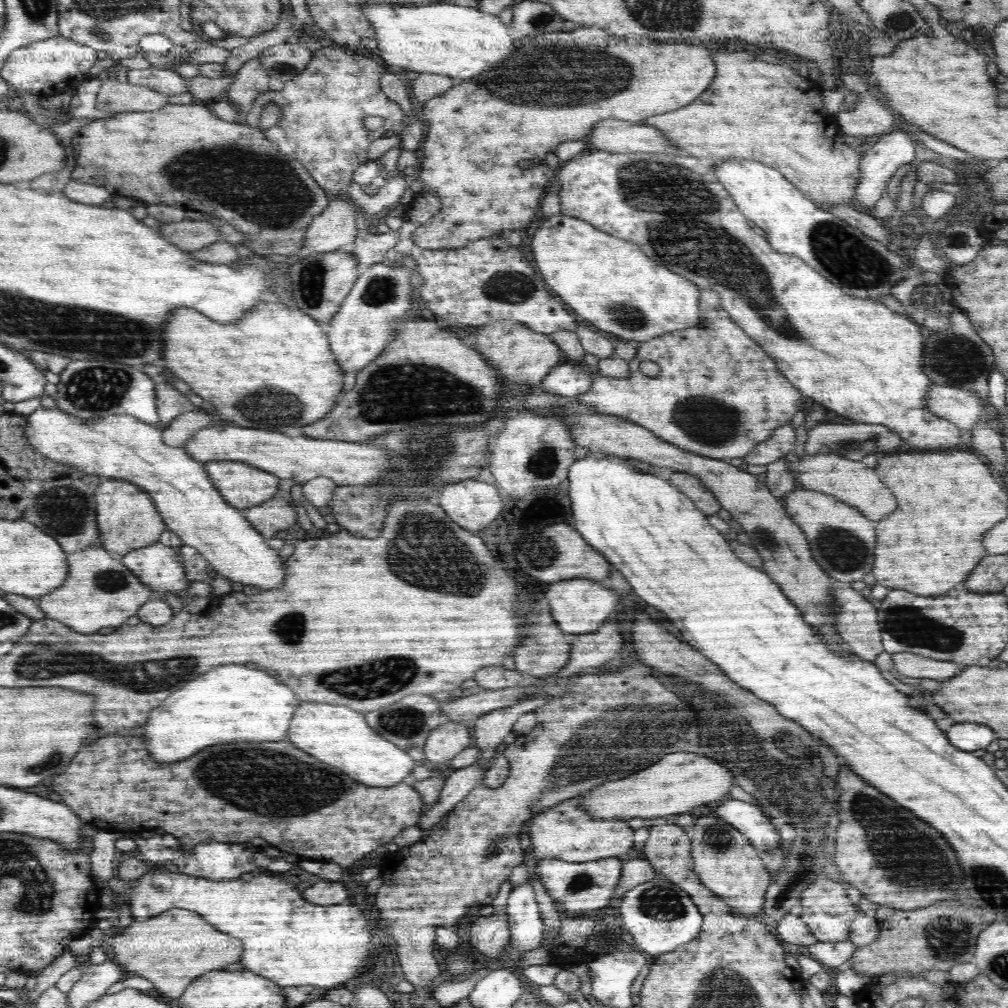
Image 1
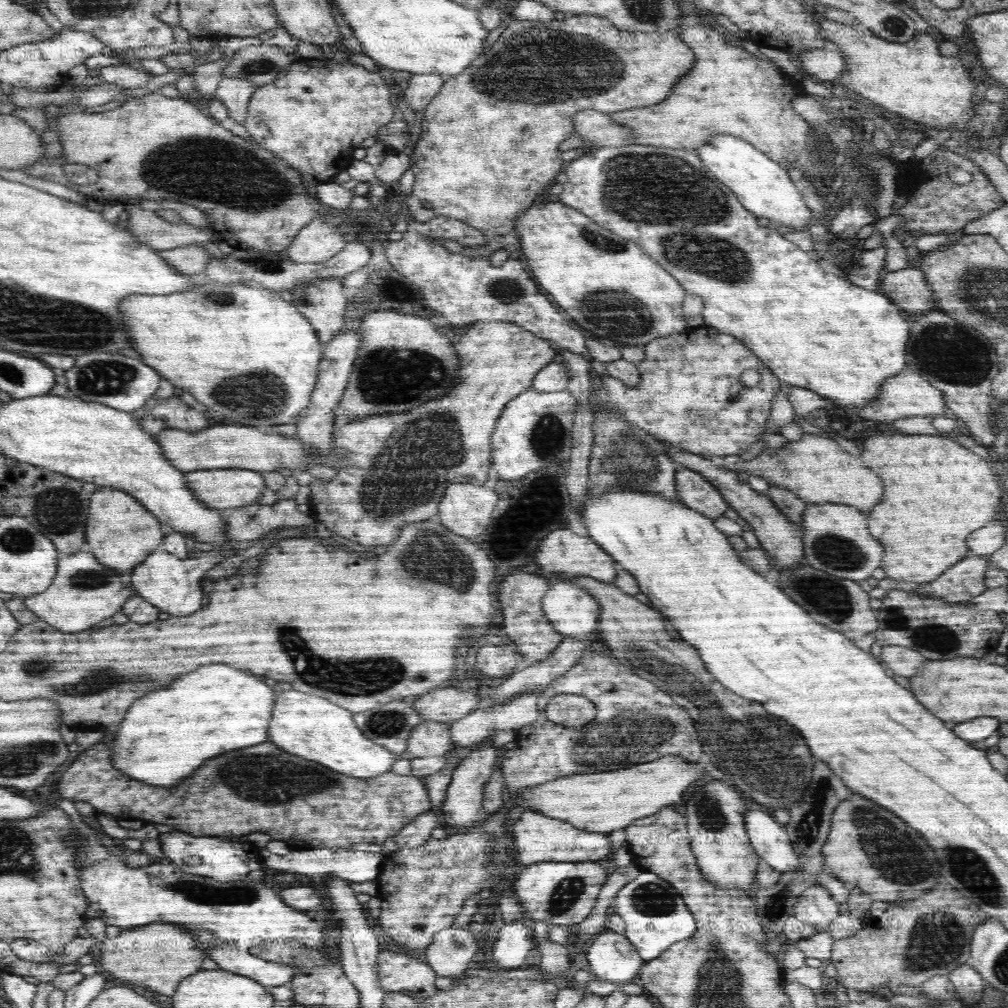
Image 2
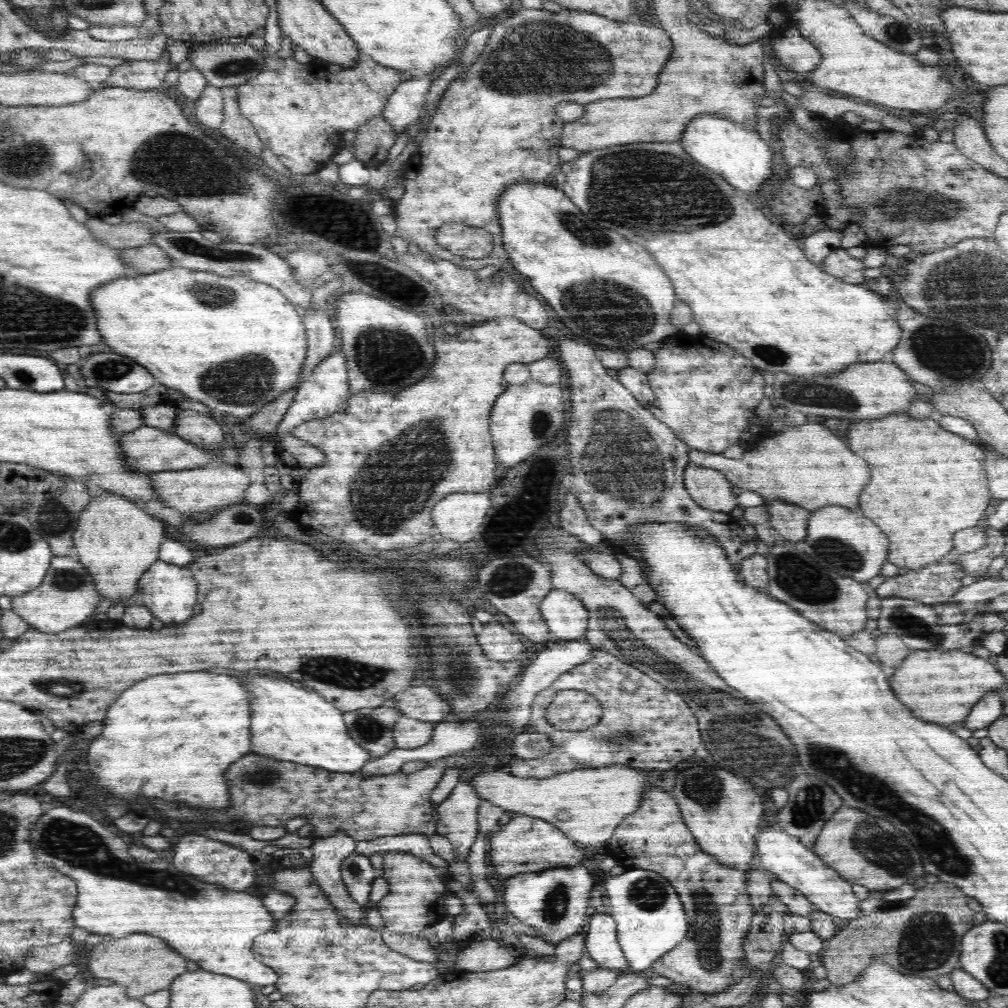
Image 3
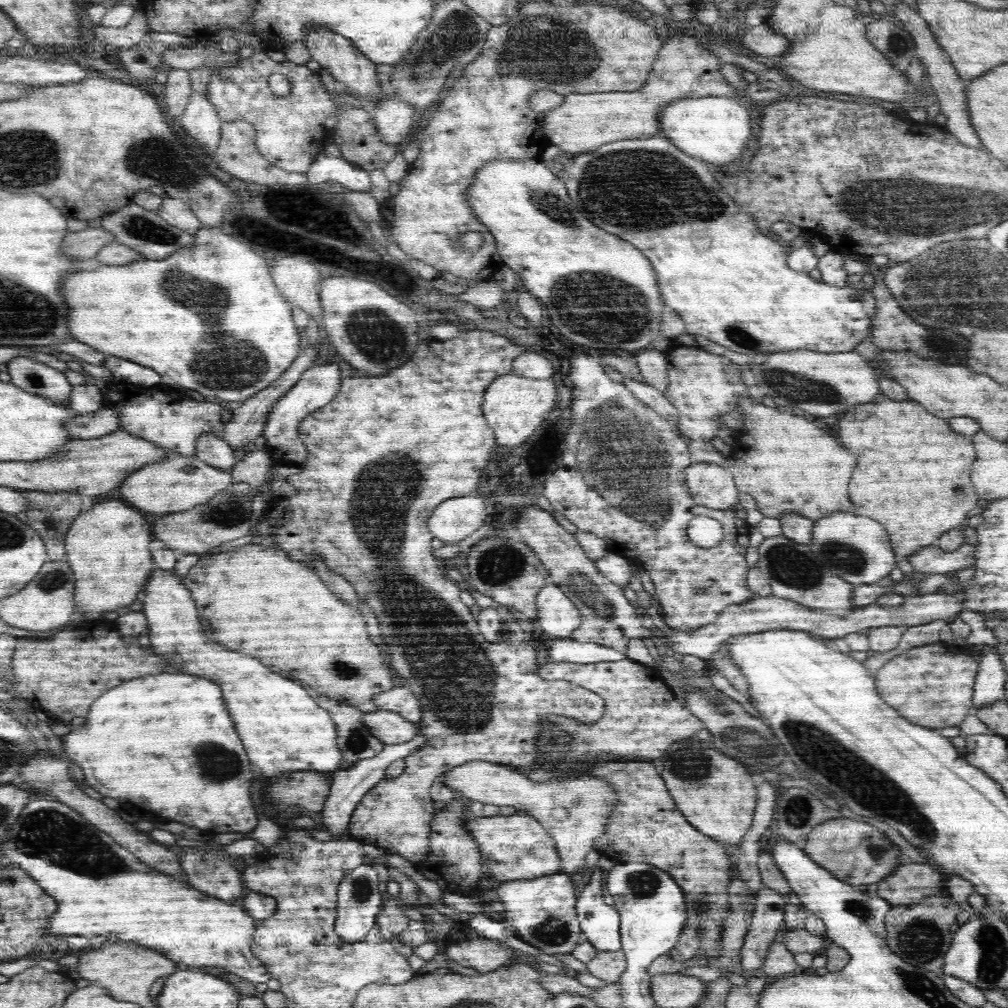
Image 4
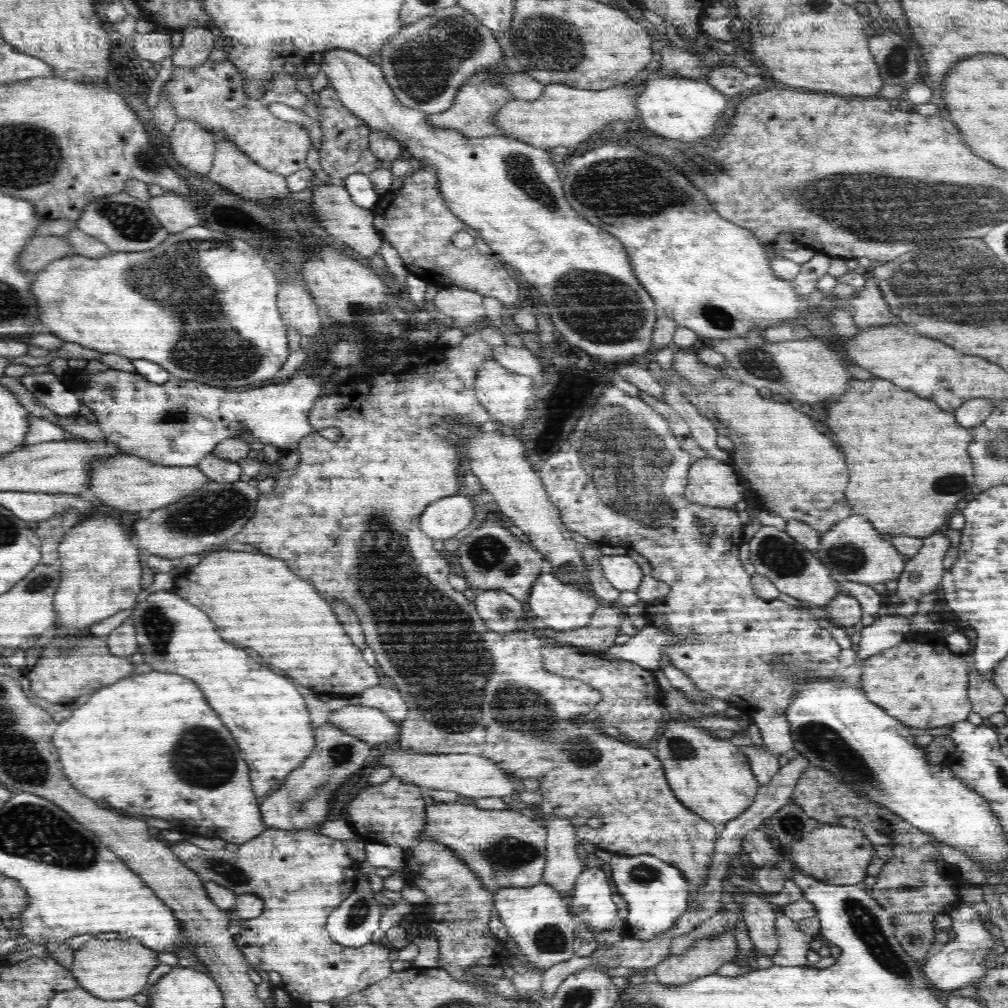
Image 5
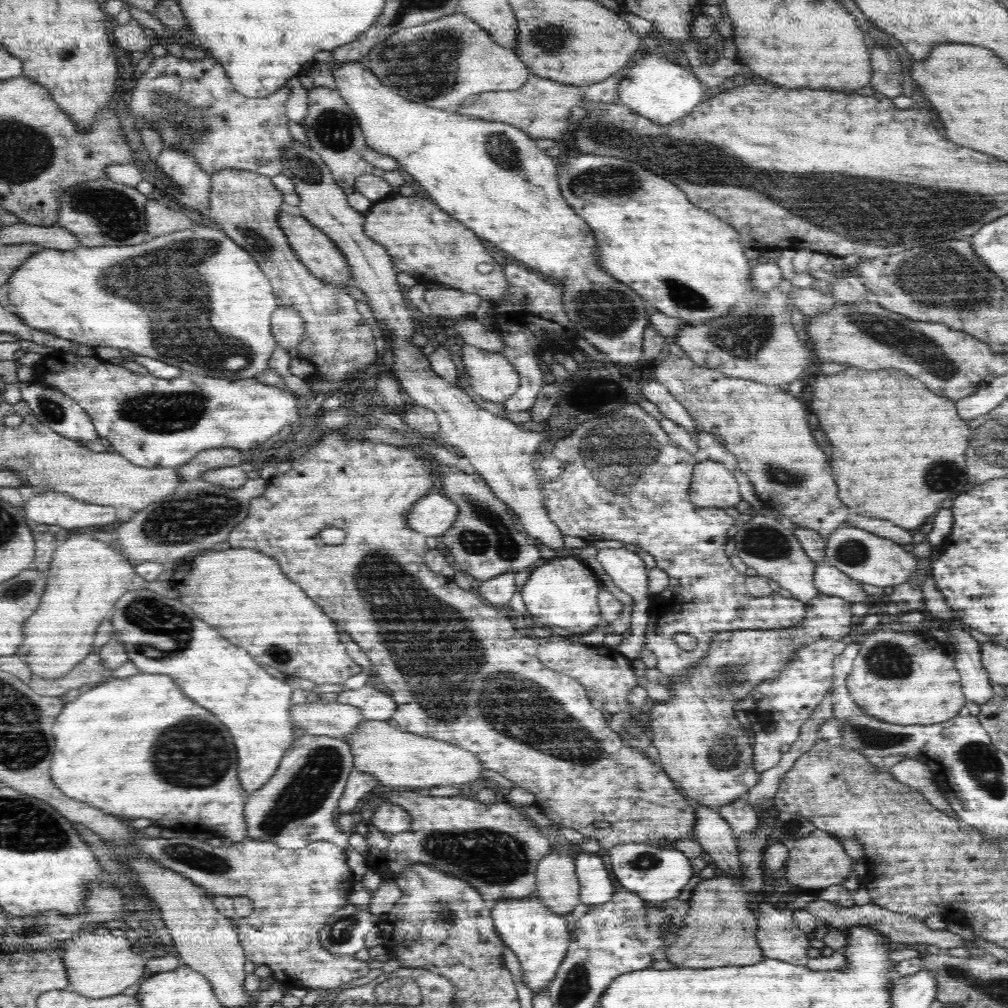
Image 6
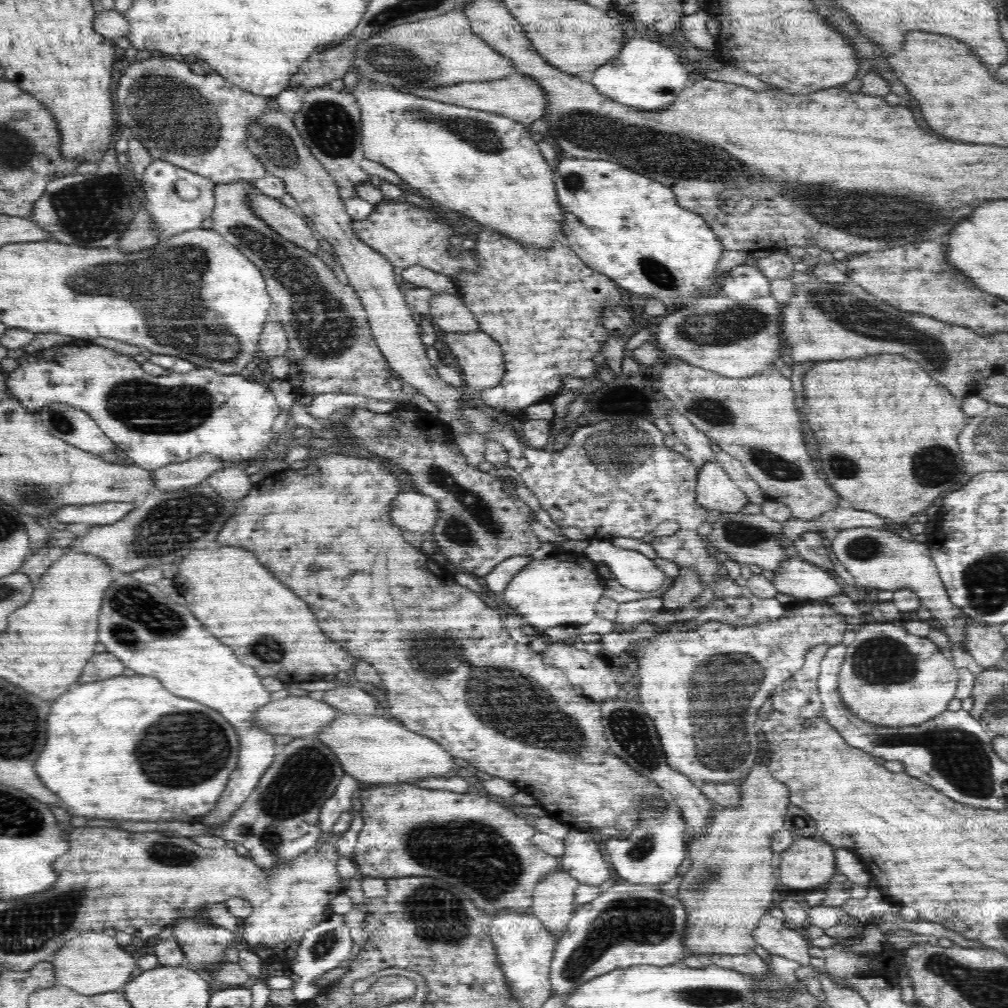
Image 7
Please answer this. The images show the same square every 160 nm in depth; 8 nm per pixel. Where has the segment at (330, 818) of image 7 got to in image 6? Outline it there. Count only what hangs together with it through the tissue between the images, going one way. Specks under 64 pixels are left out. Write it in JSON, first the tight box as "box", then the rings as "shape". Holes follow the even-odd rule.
{"box":[337,770,378,813],"shape":[[[354,770],[349,774],[344,794],[338,802],[339,810],[337,812],[353,813],[372,794],[372,790],[378,784],[378,779],[374,775]]]}

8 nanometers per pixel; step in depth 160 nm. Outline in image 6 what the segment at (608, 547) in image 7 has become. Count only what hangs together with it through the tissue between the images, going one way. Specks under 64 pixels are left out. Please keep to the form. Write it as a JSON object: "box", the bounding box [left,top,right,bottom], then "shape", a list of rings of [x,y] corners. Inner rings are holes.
{"box":[598,545,651,660],"shape":[[[621,545],[618,550],[604,549],[598,551],[598,562],[604,567],[604,571],[617,586],[618,589],[623,590],[634,600],[634,607],[632,613],[632,624],[630,624],[630,636],[624,638],[622,643],[615,652],[622,653],[630,660],[640,657],[642,645],[645,643],[645,629],[649,621],[649,607],[651,602],[650,592],[648,591],[648,568],[644,565],[642,558],[636,555],[636,552],[628,552],[626,548]]]}

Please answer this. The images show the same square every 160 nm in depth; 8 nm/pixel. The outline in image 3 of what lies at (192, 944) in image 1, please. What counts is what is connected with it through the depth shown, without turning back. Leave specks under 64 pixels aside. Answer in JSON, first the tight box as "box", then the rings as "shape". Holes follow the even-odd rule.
{"box":[84,934,188,999],"shape":[[[128,934],[124,938],[103,940],[93,946],[89,963],[84,968],[89,976],[112,979],[115,983],[126,986],[126,995],[137,999],[156,990],[170,988],[176,976],[188,972],[186,958],[182,958],[178,952],[166,946],[166,942],[162,942],[160,938],[156,936],[150,938],[150,934]],[[128,978],[138,978],[138,980],[128,980]]]}

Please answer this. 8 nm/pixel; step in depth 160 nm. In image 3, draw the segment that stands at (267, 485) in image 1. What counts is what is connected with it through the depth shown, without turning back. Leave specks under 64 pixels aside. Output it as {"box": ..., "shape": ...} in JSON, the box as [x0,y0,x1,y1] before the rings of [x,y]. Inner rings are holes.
{"box":[152,462,250,516],"shape":[[[210,462],[206,466],[198,468],[188,468],[188,470],[166,470],[166,472],[154,472],[152,475],[152,487],[158,493],[160,500],[159,506],[172,506],[174,510],[188,516],[194,516],[197,513],[209,510],[212,506],[230,506],[244,502],[244,492],[250,484],[250,477],[244,473],[244,470],[238,466],[230,466],[228,464],[221,464],[221,462]]]}

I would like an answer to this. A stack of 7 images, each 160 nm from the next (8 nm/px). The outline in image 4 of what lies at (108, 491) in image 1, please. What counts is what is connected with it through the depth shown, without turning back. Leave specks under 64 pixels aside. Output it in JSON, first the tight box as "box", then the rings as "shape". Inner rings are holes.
{"box":[65,500,157,618],"shape":[[[108,500],[81,511],[65,539],[66,562],[76,577],[75,602],[80,612],[92,618],[136,602],[147,578],[157,570],[149,550],[153,540],[150,522],[122,500]]]}

